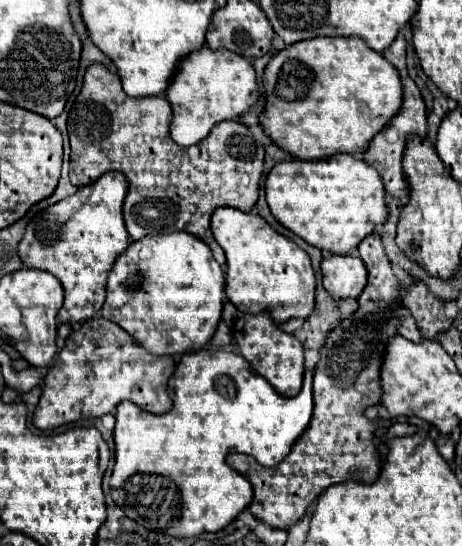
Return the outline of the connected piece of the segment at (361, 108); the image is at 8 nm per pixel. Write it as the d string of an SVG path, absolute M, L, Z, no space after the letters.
M310 38L276 52L262 76L266 106L260 114L264 134L284 152L298 160L320 160L340 152L364 152L374 134L390 122L402 106L400 76L390 62L362 42L362 38Z

